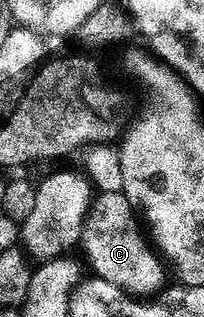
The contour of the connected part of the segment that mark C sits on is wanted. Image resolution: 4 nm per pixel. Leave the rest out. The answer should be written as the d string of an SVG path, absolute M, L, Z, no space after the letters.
M121 189L106 190L91 201L90 210L82 224L80 246L86 249L86 258L94 269L91 271L97 277L121 286L131 295L157 295L154 293L166 282L166 274L162 271L163 259L156 253L151 239L140 225L139 215Z

